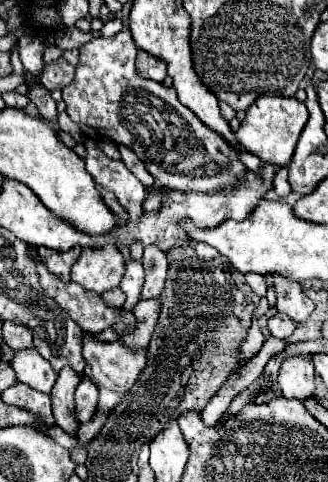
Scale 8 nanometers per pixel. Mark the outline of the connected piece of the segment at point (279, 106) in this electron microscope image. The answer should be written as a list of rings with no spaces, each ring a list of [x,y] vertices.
[[[262,96],[246,110],[246,118],[240,124],[236,138],[240,146],[244,146],[250,154],[256,154],[264,164],[288,166],[306,120],[308,120],[308,110],[304,102],[298,102],[296,98]]]

